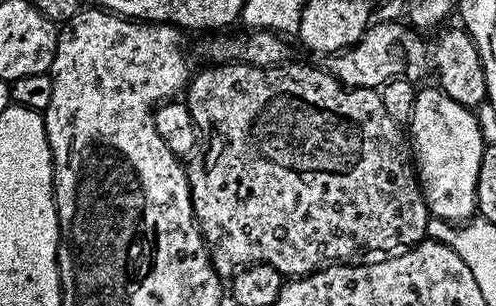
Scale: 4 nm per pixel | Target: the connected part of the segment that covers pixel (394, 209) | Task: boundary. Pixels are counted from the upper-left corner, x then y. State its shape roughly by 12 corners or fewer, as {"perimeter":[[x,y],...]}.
{"perimeter":[[209,64],[215,272],[304,276],[431,217],[377,90]]}

